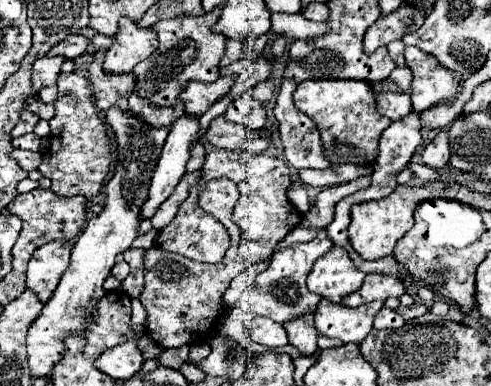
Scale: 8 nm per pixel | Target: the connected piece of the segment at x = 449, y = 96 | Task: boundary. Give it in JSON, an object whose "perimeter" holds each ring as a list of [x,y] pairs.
{"perimeter":[[[406,47],[404,59],[414,73],[410,85],[416,111],[456,99],[456,95],[460,93],[460,85],[454,79],[454,73],[444,71],[444,67],[432,55],[426,55],[416,47]]]}

